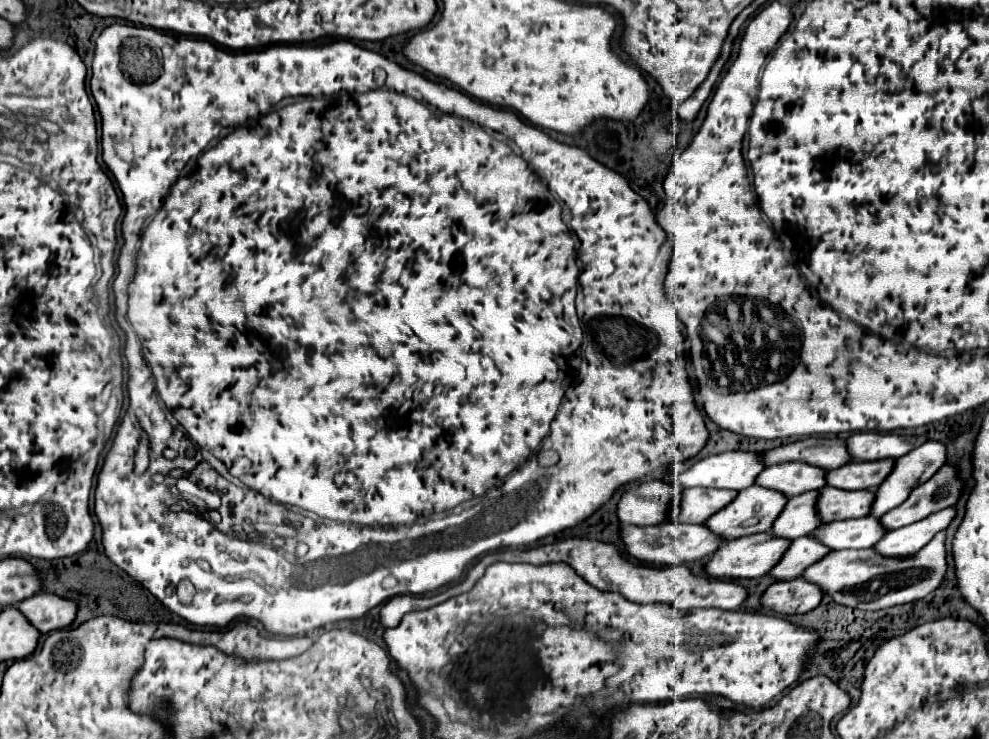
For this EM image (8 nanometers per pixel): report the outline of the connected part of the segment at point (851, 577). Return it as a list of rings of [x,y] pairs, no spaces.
[[[939,532],[927,546],[907,558],[887,558],[871,550],[833,550],[829,556],[813,564],[803,578],[821,586],[835,602],[859,610],[883,610],[897,604],[923,600],[937,590],[947,572],[945,532]]]

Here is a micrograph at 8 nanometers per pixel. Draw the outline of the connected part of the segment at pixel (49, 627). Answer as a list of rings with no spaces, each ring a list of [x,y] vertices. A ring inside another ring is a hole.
[[[35,594],[19,604],[19,610],[27,620],[41,632],[49,634],[53,630],[67,628],[77,616],[77,604],[55,594]]]

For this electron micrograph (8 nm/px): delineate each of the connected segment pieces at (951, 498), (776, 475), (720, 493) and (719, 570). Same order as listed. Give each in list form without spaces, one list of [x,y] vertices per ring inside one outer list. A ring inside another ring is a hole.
[[[953,464],[941,466],[937,474],[933,474],[927,482],[913,488],[903,504],[883,514],[883,526],[887,530],[897,530],[901,526],[919,522],[947,506],[955,506],[965,488],[965,482],[959,478],[957,470],[959,468]]]
[[[781,462],[765,468],[765,472],[761,472],[761,476],[757,478],[757,484],[785,492],[785,496],[793,498],[799,496],[801,492],[827,486],[825,476],[827,476],[825,468],[811,466],[807,462]]]
[[[687,488],[683,492],[681,506],[673,512],[675,522],[687,524],[703,524],[715,512],[725,508],[735,500],[737,492],[733,490],[717,490],[717,488]]]
[[[761,532],[761,534],[753,534],[753,536],[743,536],[741,540],[727,540],[707,562],[705,570],[709,576],[715,578],[759,578],[763,574],[767,574],[785,554],[785,550],[789,548],[789,540],[773,536],[771,532]]]

